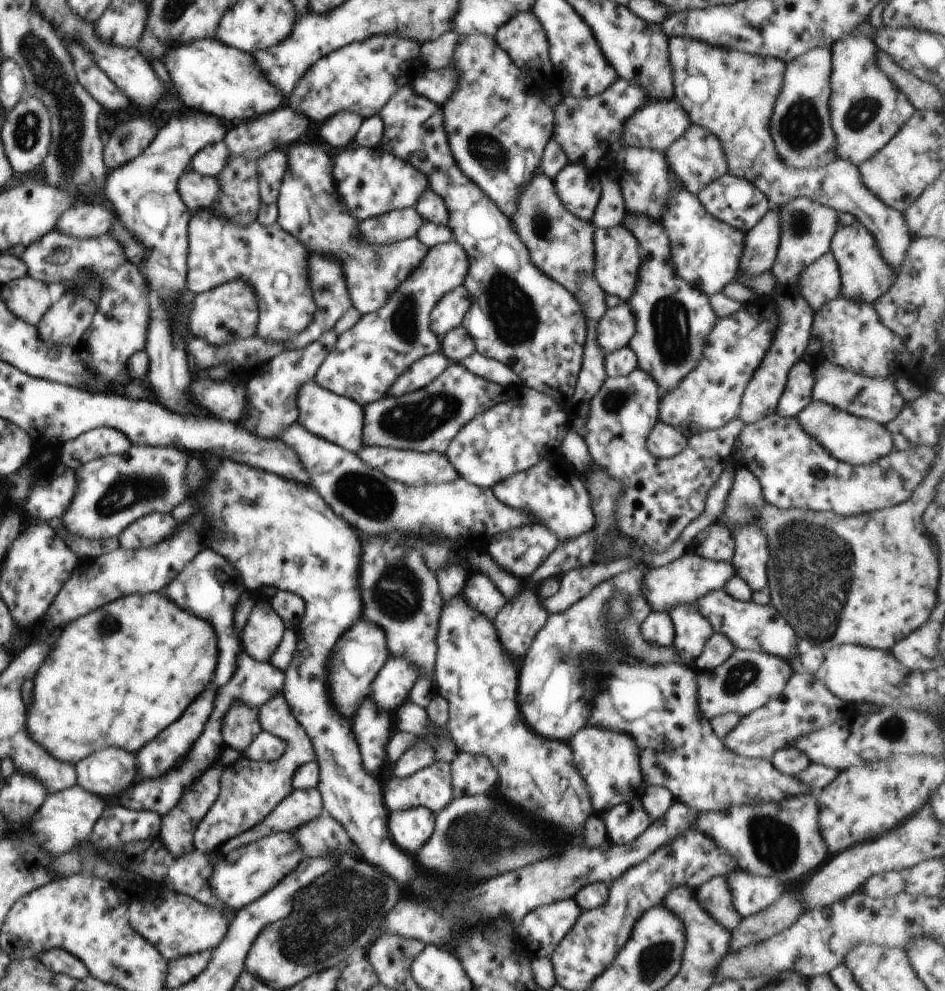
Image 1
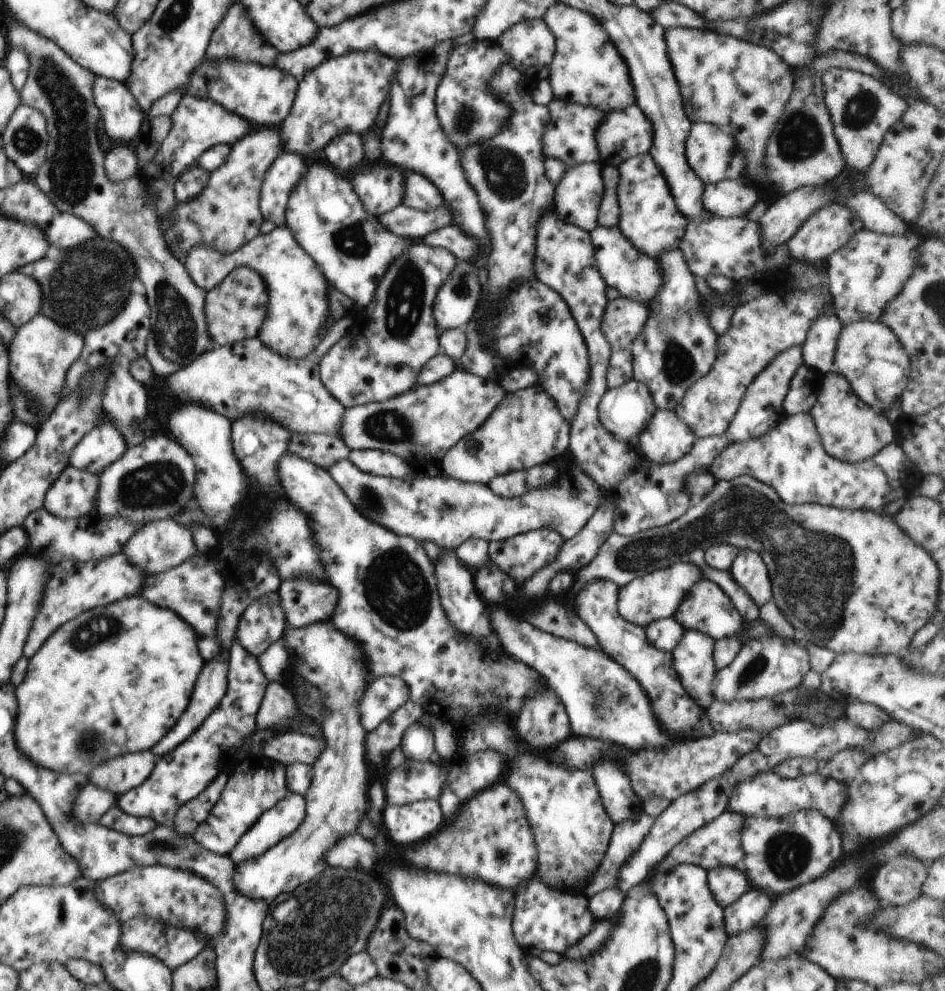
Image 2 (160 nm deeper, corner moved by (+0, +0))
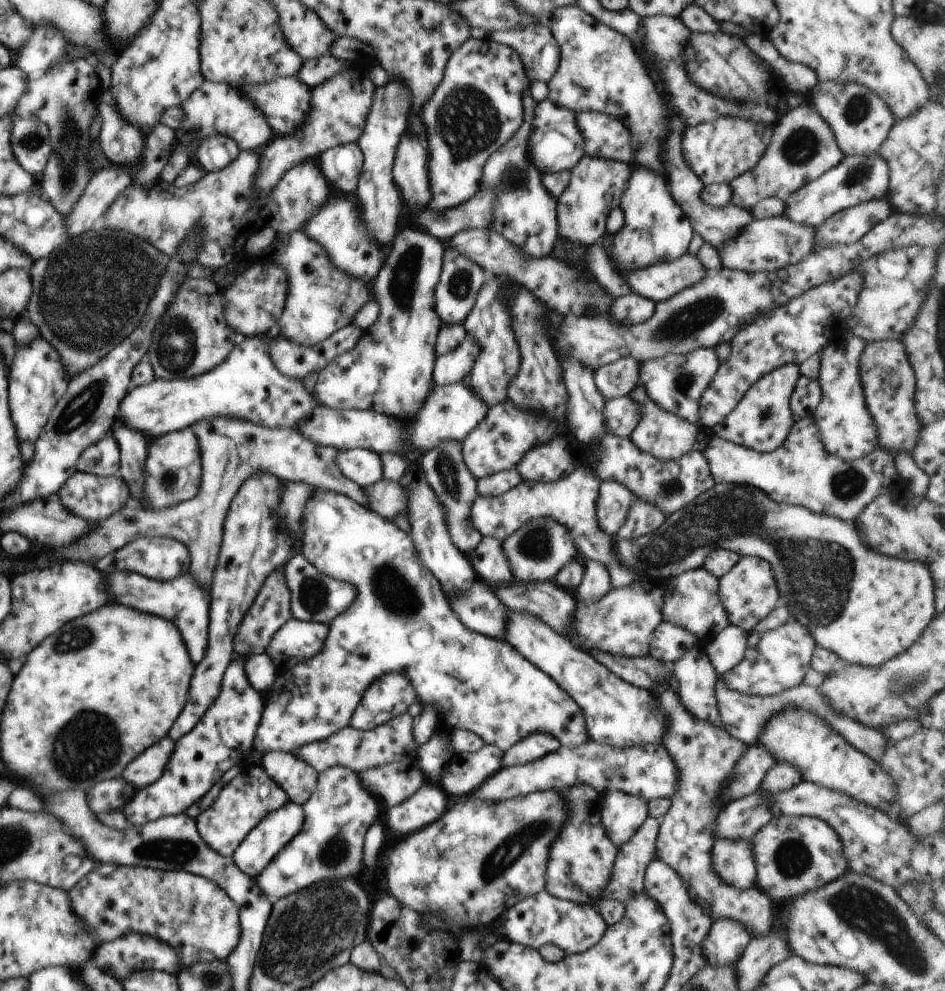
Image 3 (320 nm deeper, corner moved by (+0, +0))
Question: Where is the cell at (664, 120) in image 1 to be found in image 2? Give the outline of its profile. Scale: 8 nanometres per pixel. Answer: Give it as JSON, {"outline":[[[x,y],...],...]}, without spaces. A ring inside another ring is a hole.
{"outline":[[[636,104],[626,107],[623,111],[606,113],[595,132],[600,162],[618,168],[625,160],[648,153],[652,146],[653,134],[652,124],[646,118]]]}

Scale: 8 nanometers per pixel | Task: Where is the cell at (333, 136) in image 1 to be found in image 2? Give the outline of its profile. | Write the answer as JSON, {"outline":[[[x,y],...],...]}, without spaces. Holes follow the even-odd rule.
{"outline":[[[346,133],[332,139],[324,147],[324,158],[330,162],[338,173],[344,176],[351,175],[362,163],[364,163],[364,147],[362,136],[354,133]]]}

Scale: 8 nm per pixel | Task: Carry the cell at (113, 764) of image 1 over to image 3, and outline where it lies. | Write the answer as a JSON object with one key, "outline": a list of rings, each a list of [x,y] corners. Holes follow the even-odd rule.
{"outline":[[[166,735],[151,747],[144,749],[128,764],[120,777],[127,780],[134,788],[141,789],[155,783],[164,772],[175,742]]]}

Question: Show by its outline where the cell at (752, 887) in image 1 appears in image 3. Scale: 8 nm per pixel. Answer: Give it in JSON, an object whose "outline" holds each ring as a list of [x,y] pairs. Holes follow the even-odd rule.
{"outline":[[[735,920],[714,921],[702,941],[702,952],[712,967],[728,967],[738,962],[752,937]]]}

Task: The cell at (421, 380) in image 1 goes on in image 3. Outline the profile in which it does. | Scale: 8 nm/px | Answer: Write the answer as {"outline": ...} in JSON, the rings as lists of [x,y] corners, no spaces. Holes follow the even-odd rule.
{"outline":[[[465,336],[466,340],[454,348],[447,355],[437,356],[434,366],[434,382],[436,384],[454,384],[464,380],[470,370],[472,364],[475,363],[477,356],[481,351],[481,344],[474,342],[472,336]]]}

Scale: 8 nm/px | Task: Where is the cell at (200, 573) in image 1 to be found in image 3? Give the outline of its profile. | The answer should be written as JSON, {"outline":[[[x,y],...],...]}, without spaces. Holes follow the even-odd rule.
{"outline":[[[112,571],[106,576],[107,593],[112,604],[116,602],[143,613],[160,616],[164,620],[170,620],[172,616],[172,624],[182,632],[190,660],[197,665],[204,658],[210,624],[210,591],[197,585],[189,572],[171,581],[157,581],[130,571]]]}

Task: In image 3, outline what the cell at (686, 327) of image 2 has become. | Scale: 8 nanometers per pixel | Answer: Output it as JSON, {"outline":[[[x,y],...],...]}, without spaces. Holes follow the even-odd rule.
{"outline":[[[699,348],[686,355],[667,354],[640,363],[638,385],[642,385],[645,388],[644,392],[665,411],[701,427],[699,424],[700,401],[719,366],[719,358],[714,349]]]}

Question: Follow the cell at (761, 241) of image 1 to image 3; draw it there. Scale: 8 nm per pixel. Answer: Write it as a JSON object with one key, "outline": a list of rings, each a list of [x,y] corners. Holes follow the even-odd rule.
{"outline":[[[879,150],[867,155],[845,155],[834,168],[827,170],[820,178],[793,192],[784,201],[784,215],[797,223],[817,227],[837,212],[860,203],[887,198],[888,194],[888,161],[879,153]]]}

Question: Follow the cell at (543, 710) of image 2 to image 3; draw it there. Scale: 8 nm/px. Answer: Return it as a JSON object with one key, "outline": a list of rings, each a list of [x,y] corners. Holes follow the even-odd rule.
{"outline":[[[536,734],[522,739],[504,753],[502,768],[508,768],[514,765],[523,765],[542,758],[544,755],[556,752],[561,744],[556,738],[548,734]]]}

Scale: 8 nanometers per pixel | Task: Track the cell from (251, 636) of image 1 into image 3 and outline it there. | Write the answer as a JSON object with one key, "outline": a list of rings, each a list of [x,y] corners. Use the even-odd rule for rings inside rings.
{"outline":[[[284,567],[275,568],[272,574],[266,577],[254,602],[245,612],[244,618],[237,628],[236,636],[233,640],[233,650],[240,657],[245,658],[264,653],[274,633],[293,617],[291,611],[291,592],[284,576]]]}

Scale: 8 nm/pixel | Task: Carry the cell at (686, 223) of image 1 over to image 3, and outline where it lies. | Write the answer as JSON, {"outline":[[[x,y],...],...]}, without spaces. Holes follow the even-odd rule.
{"outline":[[[786,215],[754,219],[741,233],[718,250],[722,266],[744,273],[774,272],[799,263],[816,250],[816,227],[797,223]]]}

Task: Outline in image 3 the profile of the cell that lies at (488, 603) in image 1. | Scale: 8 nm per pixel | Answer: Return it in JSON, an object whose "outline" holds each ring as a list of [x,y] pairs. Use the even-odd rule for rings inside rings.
{"outline":[[[483,536],[476,548],[473,548],[472,554],[468,554],[468,560],[474,566],[478,578],[491,588],[514,582],[502,544],[503,541],[497,538]]]}

